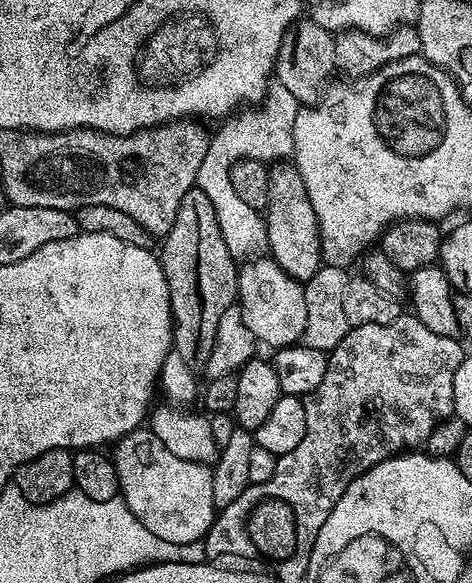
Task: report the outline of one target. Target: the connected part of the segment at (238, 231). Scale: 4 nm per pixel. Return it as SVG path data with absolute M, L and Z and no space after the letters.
M278 82L268 84L263 106L260 112L255 112L252 116L243 116L240 120L232 119L230 121L232 124L220 134L219 140L212 139L208 143L205 162L201 162L197 181L200 190L209 194L209 202L213 202L213 210L217 210L221 238L225 238L225 246L229 246L229 254L239 262L258 257L262 253L259 251L267 248L267 221L259 210L244 203L237 191L233 190L227 160L231 160L231 156L239 152L239 144L251 144L247 136L259 136L259 128L267 132L267 128L275 124L275 116L279 116L279 124L291 124L291 120L297 122L297 114L301 107L299 100L293 98L293 94L289 94L289 90L285 90L285 86L281 86Z

